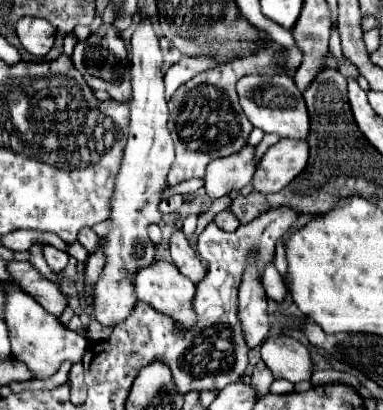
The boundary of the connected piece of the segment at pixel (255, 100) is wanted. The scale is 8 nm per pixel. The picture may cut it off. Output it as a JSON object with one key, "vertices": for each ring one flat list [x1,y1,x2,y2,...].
{"vertices":[[247,75,237,81,237,93,241,95,241,107,253,127,259,127,265,133,277,133,287,139,307,139,309,135,309,111,305,99,291,77,283,75]]}

